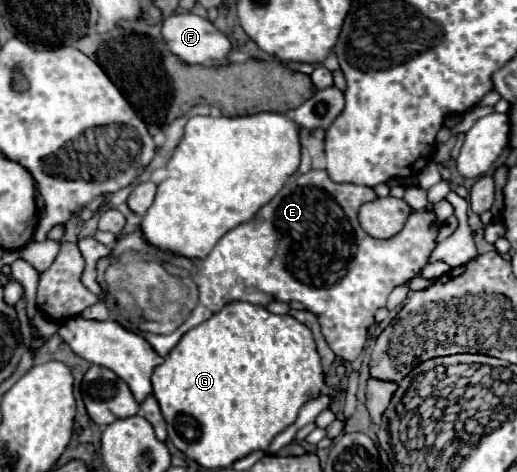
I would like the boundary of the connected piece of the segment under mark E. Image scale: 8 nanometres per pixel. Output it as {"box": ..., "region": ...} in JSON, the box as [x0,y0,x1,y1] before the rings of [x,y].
{"box":[143,169,435,361],"region":[[[311,169],[305,175],[291,177],[283,185],[283,189],[265,207],[257,211],[251,221],[241,223],[229,233],[225,233],[205,259],[189,261],[189,267],[195,275],[193,279],[199,285],[201,307],[195,307],[191,317],[171,335],[143,333],[143,337],[153,345],[153,349],[161,357],[167,357],[183,333],[207,321],[229,301],[247,301],[251,305],[261,307],[269,305],[271,301],[299,301],[317,315],[323,335],[325,339],[329,339],[329,345],[333,347],[337,357],[341,357],[343,361],[355,361],[365,347],[367,327],[375,323],[375,311],[387,303],[387,295],[393,291],[393,287],[401,283],[413,283],[413,291],[421,291],[431,285],[431,281],[419,277],[419,269],[427,263],[429,253],[435,249],[435,214],[431,211],[413,211],[399,235],[395,235],[393,239],[373,239],[361,229],[357,213],[363,203],[375,199],[377,193],[371,187],[353,183],[333,183],[327,171]]]}

